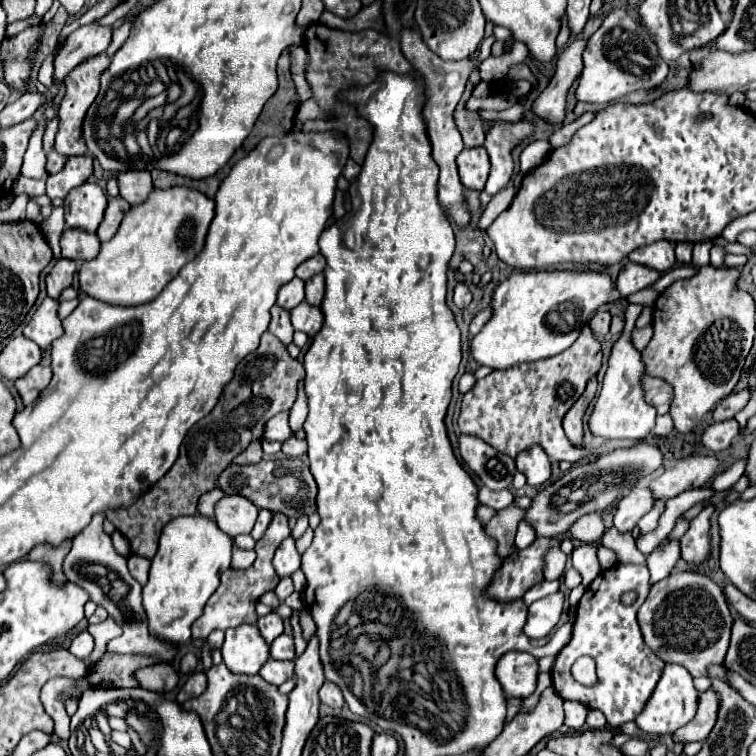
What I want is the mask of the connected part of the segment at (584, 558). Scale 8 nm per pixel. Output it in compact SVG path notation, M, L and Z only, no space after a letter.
M583 543L583 545L575 547L575 551L571 553L571 563L581 573L585 587L601 573L599 563L597 563L597 547L595 545Z

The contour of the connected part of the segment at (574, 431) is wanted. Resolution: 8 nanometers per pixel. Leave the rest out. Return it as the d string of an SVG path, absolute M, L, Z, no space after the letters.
M591 379L587 383L587 389L585 393L577 399L577 403L567 411L565 419L563 419L563 429L565 429L565 435L569 437L569 441L575 445L575 447L583 447L583 417L585 417L585 411L589 407L589 403L593 401L595 397L595 389L597 389L597 381Z

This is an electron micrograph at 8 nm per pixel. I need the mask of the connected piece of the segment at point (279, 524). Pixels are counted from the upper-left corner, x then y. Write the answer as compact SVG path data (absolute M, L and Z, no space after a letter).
M275 515L271 525L267 527L263 539L255 545L255 553L257 553L257 559L255 563L245 569L245 571L223 571L221 575L221 585L217 587L217 591L211 595L211 599L207 601L205 609L203 609L203 615L193 623L193 639L205 639L213 629L229 629L229 627L239 627L243 623L257 623L257 615L255 615L255 603L259 601L259 597L273 589L277 583L279 583L279 577L271 565L271 559L273 559L273 553L275 549L279 547L279 543L289 537L291 531L289 531L289 525L287 525L287 517L285 515Z

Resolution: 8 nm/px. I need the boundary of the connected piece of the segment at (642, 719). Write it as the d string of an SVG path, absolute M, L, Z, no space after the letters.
M667 665L667 669L661 675L659 685L655 687L651 699L647 701L647 707L643 707L643 711L639 713L639 717L635 719L635 723L647 731L647 733L663 733L669 735L671 731L683 727L685 723L689 723L697 711L697 689L693 687L693 679L691 675L685 671L685 667L679 665Z

